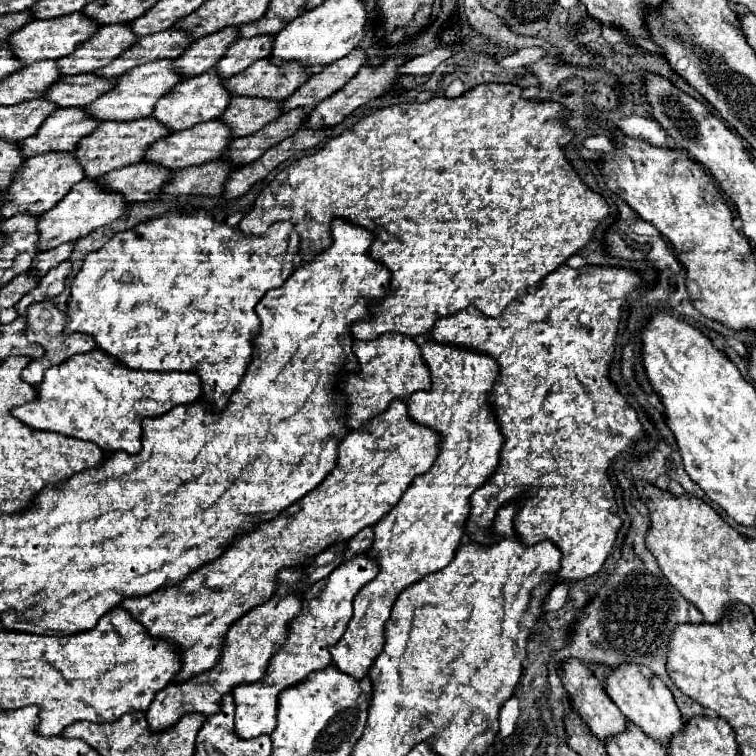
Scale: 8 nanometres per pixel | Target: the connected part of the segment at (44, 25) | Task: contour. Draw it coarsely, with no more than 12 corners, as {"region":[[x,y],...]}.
{"region":[[82,13],[30,21],[6,41],[24,63],[60,59],[98,25]]}

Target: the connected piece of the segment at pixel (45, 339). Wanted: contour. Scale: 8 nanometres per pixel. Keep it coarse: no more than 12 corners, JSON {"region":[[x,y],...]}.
{"region":[[52,301],[28,307],[26,335],[44,345],[22,379],[38,385],[44,371],[96,347],[92,337],[64,337],[68,316]]}

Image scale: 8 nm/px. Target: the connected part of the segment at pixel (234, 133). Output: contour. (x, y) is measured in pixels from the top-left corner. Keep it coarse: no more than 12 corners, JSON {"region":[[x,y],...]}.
{"region":[[232,97],[220,121],[232,139],[280,117],[276,101]]}

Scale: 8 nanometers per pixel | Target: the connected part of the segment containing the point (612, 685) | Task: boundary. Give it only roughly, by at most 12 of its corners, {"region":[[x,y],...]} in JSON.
{"region":[[644,665],[614,667],[604,689],[628,721],[668,747],[684,719]]}

